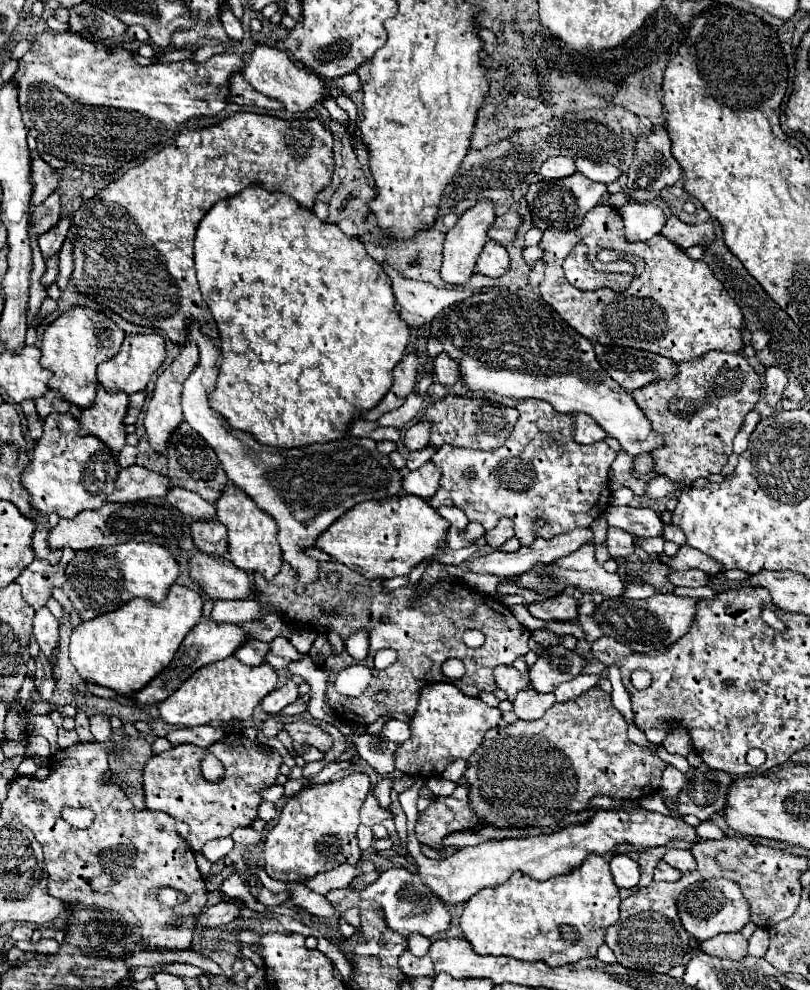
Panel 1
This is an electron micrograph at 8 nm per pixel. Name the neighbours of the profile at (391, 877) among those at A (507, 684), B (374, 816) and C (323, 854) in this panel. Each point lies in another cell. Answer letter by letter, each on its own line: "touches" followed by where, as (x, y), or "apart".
A: apart
B: apart
C: apart

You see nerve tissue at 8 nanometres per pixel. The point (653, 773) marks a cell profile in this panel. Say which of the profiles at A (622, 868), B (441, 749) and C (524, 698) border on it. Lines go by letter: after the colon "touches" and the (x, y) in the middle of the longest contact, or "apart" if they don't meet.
A: apart
B: touches (482, 740)
C: touches (539, 717)

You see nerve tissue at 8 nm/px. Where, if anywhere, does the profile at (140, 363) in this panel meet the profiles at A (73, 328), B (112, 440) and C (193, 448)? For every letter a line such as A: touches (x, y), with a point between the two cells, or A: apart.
A: touches (108, 360)
B: touches (113, 392)
C: apart

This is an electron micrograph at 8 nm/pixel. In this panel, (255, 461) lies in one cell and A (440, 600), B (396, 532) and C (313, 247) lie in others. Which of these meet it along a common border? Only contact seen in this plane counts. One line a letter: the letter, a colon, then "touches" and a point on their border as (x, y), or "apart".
A: touches (297, 577)
B: touches (351, 509)
C: touches (250, 433)

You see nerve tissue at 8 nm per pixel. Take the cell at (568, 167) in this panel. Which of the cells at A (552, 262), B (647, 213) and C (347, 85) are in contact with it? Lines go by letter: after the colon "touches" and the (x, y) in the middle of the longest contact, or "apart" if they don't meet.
A: apart
B: apart
C: apart

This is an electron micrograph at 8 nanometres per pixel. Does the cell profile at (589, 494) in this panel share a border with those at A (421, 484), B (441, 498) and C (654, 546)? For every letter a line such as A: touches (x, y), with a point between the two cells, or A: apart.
A: touches (437, 468)
B: touches (449, 494)
C: apart

